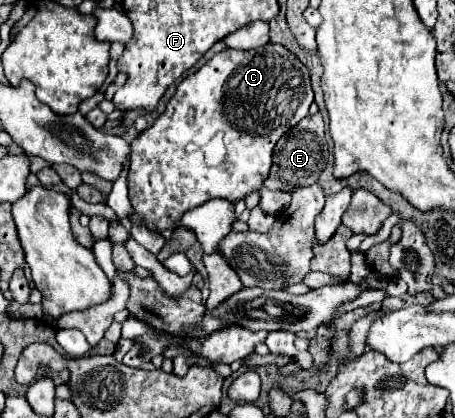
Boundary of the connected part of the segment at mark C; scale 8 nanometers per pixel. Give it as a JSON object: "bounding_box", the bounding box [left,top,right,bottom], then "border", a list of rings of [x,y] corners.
{"bounding_box":[129,44,313,232],"border":[[[265,44],[261,48],[255,50],[225,50],[221,54],[215,54],[207,64],[203,64],[195,74],[189,74],[179,86],[177,92],[173,94],[173,98],[167,104],[167,110],[155,120],[155,124],[151,128],[147,128],[145,132],[141,132],[133,142],[131,142],[131,168],[129,168],[129,198],[135,210],[135,218],[133,224],[137,226],[147,226],[153,232],[161,232],[161,230],[175,230],[175,220],[179,220],[183,216],[183,212],[201,206],[203,202],[211,200],[211,198],[223,198],[229,202],[237,202],[241,198],[245,198],[249,192],[259,190],[263,186],[263,180],[269,174],[271,168],[271,154],[273,154],[273,146],[277,144],[277,140],[289,130],[293,128],[299,120],[303,120],[309,112],[309,106],[313,104],[313,90],[311,90],[311,80],[309,80],[309,70],[303,66],[303,62],[293,56],[293,52],[289,52],[285,46],[281,44]]]}

